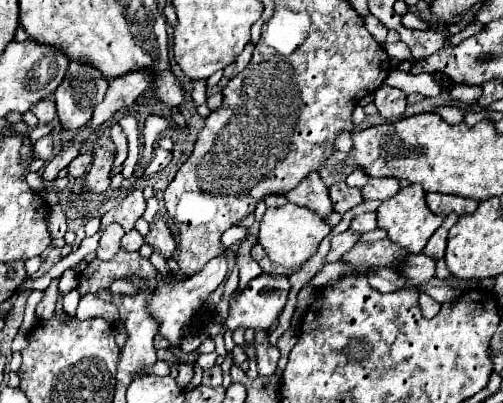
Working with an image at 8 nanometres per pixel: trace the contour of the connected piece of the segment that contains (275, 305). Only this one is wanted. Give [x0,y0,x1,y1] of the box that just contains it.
[226,274,290,330]

